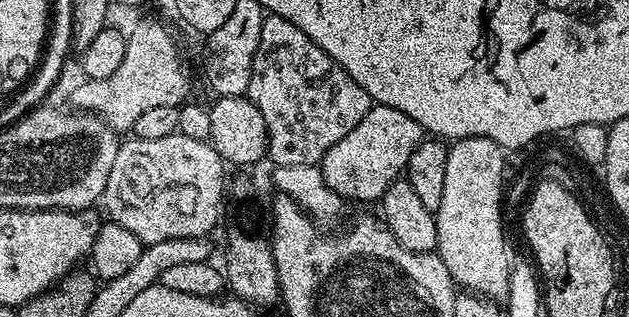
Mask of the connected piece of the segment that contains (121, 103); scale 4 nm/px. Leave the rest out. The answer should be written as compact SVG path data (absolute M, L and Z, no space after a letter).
M143 19L127 35L127 48L125 49L125 61L121 61L120 67L110 75L100 79L84 78L71 91L70 106L76 111L89 111L104 119L116 133L130 132L137 125L137 117L160 105L173 105L179 107L188 102L187 95L187 71L183 68L183 55L171 36L171 31L159 19Z

